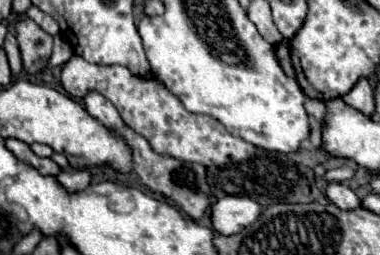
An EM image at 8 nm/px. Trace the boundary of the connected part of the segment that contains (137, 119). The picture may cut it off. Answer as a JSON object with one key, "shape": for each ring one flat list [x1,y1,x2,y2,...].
{"shape":[[73,55,61,73,65,91,73,97,83,97,89,91,97,91,107,97,119,111,121,119,139,135,143,135,157,153,171,155,181,161,193,161,203,165,227,165,253,157,255,147,241,137,233,137,227,129,209,115,195,115,183,107,183,103,157,79,133,75,123,65,93,65,83,57]]}

